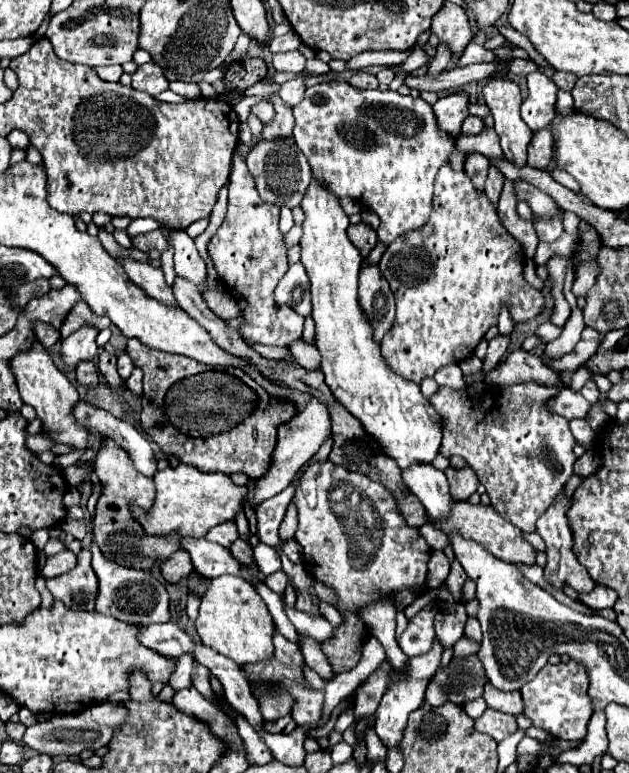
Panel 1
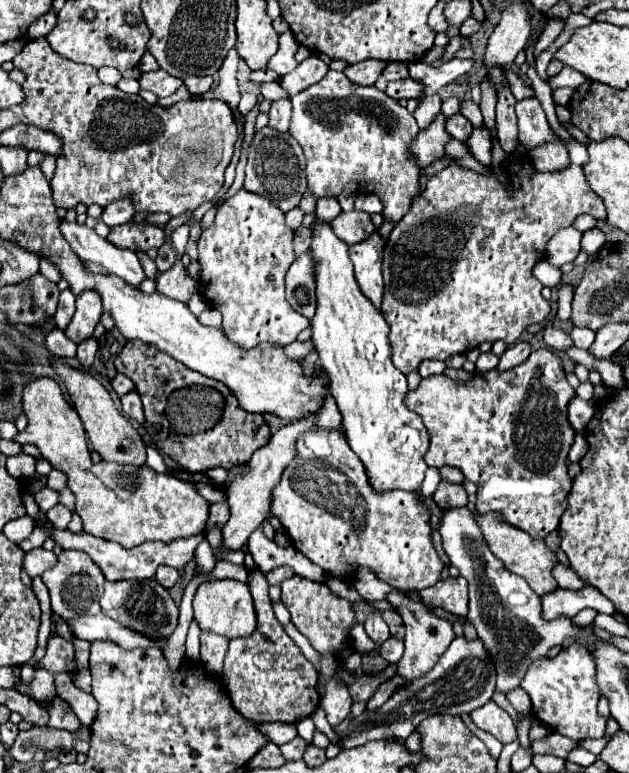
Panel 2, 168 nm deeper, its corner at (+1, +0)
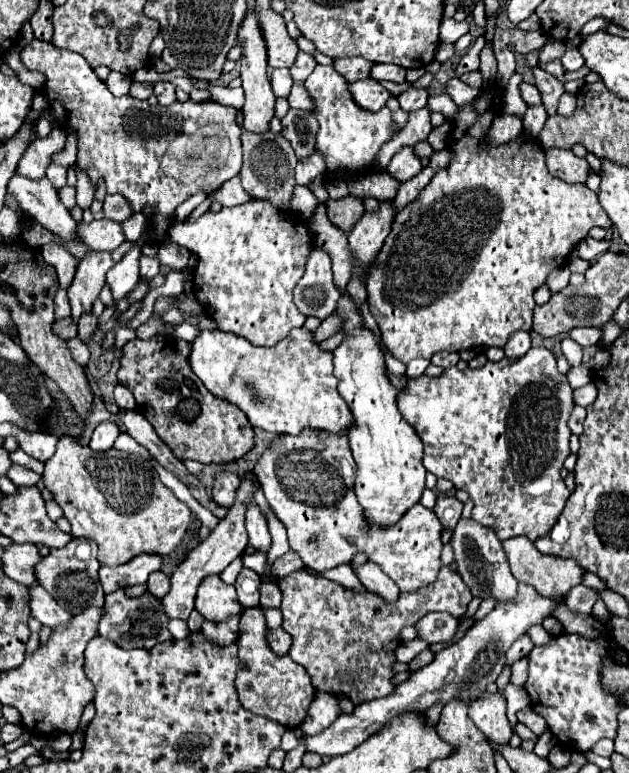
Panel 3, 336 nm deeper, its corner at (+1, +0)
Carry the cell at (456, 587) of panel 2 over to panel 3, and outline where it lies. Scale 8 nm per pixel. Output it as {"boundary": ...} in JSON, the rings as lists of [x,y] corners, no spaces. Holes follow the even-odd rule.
{"boundary":[[[450,567],[440,569],[436,583],[414,593],[400,593],[396,603],[386,603],[374,593],[358,595],[346,591],[334,581],[310,575],[306,569],[278,579],[278,587],[282,591],[282,627],[292,635],[292,647],[288,651],[290,657],[308,671],[316,691],[344,693],[354,701],[354,705],[386,697],[394,691],[394,683],[390,679],[394,675],[394,649],[400,643],[398,633],[402,627],[414,625],[430,611],[446,611],[460,617],[472,601],[462,577]]]}

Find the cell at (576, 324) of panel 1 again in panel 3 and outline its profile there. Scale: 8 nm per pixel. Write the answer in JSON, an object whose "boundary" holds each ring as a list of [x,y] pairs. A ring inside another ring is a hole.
{"boundary":[[[532,347],[524,357],[520,359],[502,359],[498,363],[492,363],[488,361],[484,367],[480,369],[456,369],[456,367],[450,367],[446,369],[440,377],[428,377],[428,375],[422,375],[422,377],[416,377],[416,379],[410,379],[404,387],[404,391],[400,391],[398,395],[398,409],[400,413],[404,415],[404,419],[416,429],[416,433],[420,435],[422,443],[424,443],[424,467],[426,471],[434,473],[436,477],[444,477],[444,479],[450,479],[458,489],[464,489],[470,493],[470,499],[474,501],[474,509],[472,509],[472,519],[478,521],[480,525],[486,525],[488,529],[494,529],[496,535],[500,539],[510,539],[510,537],[518,537],[518,535],[526,535],[530,537],[532,541],[536,541],[538,537],[544,537],[550,533],[550,529],[554,527],[554,523],[558,521],[562,509],[564,509],[564,503],[566,499],[570,497],[570,491],[564,483],[564,477],[562,477],[562,465],[564,465],[564,459],[570,455],[570,447],[568,447],[568,439],[572,435],[572,431],[568,429],[568,417],[570,417],[570,411],[574,407],[574,399],[572,399],[572,387],[566,385],[566,377],[558,373],[556,369],[556,357],[552,351],[544,349],[544,347]]]}

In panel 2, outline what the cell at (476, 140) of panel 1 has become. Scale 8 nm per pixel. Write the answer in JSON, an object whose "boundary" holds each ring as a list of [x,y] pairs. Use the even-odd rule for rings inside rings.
{"boundary":[[[462,99],[460,101],[460,115],[464,115],[474,127],[480,127],[482,125],[482,113],[480,113],[480,107],[470,101],[470,99]]]}

